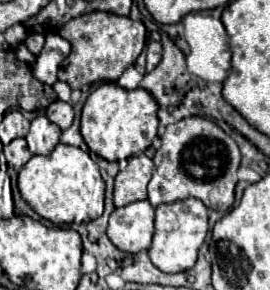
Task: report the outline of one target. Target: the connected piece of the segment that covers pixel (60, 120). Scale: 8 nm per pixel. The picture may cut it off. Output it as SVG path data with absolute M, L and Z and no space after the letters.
M56 100L52 102L48 108L46 108L46 116L50 122L54 122L56 126L60 126L62 130L66 130L72 120L74 120L74 110L68 102L62 102L62 100Z

